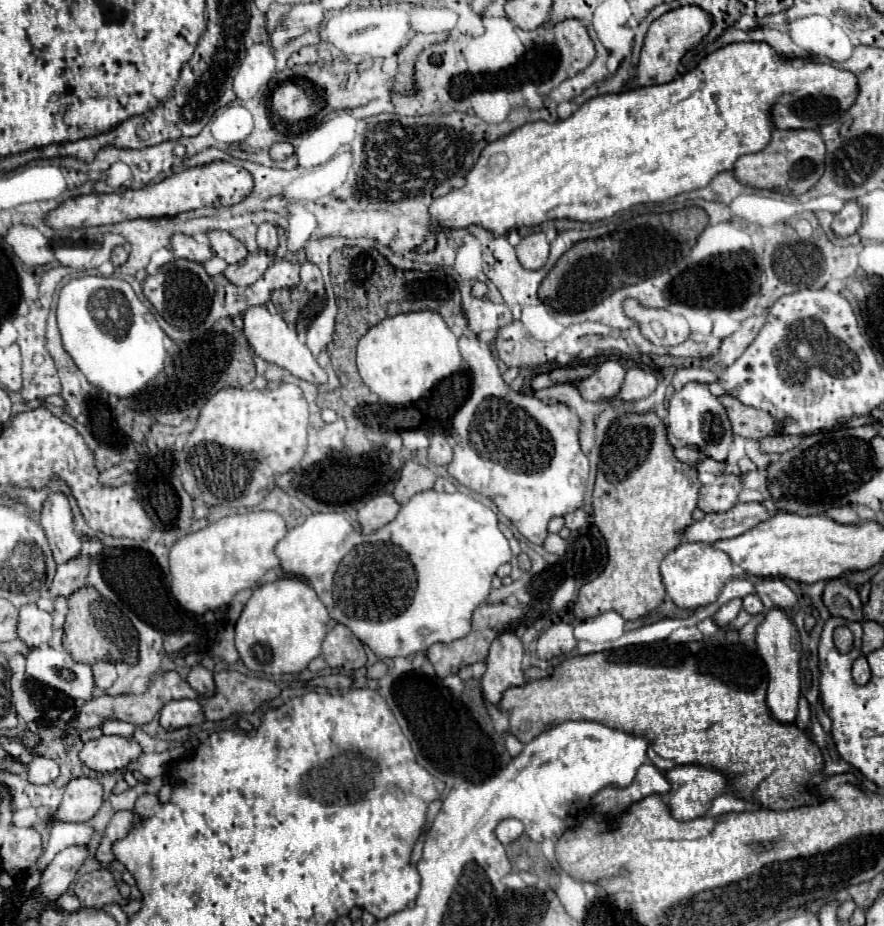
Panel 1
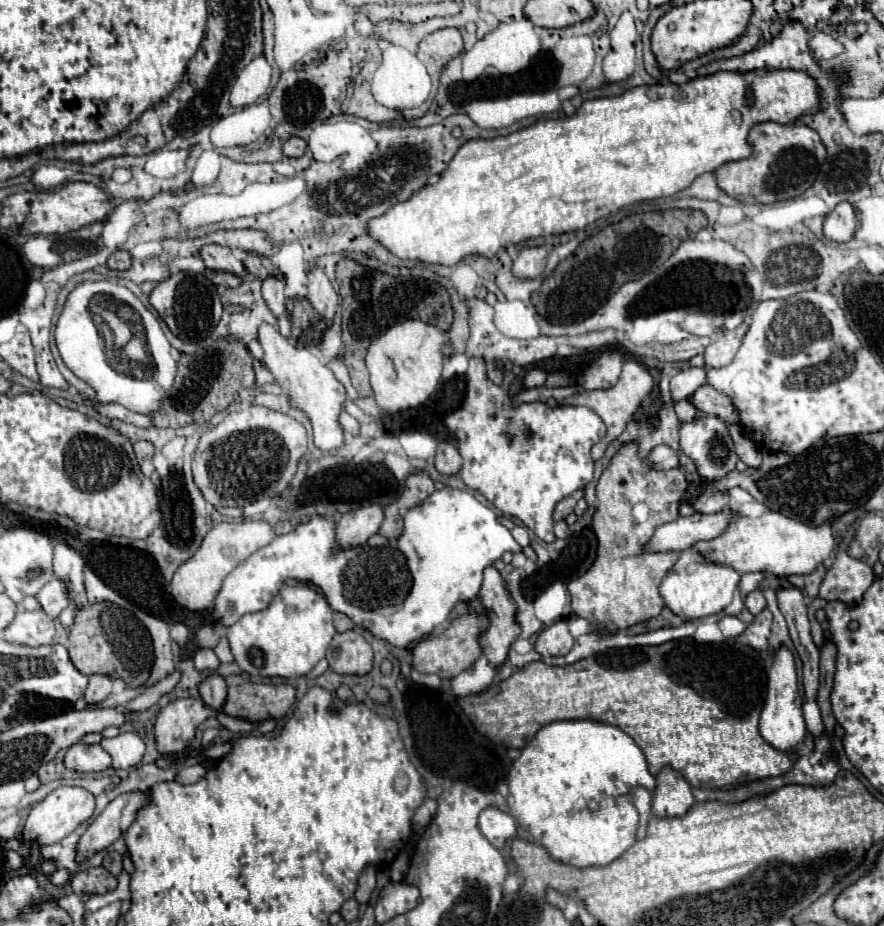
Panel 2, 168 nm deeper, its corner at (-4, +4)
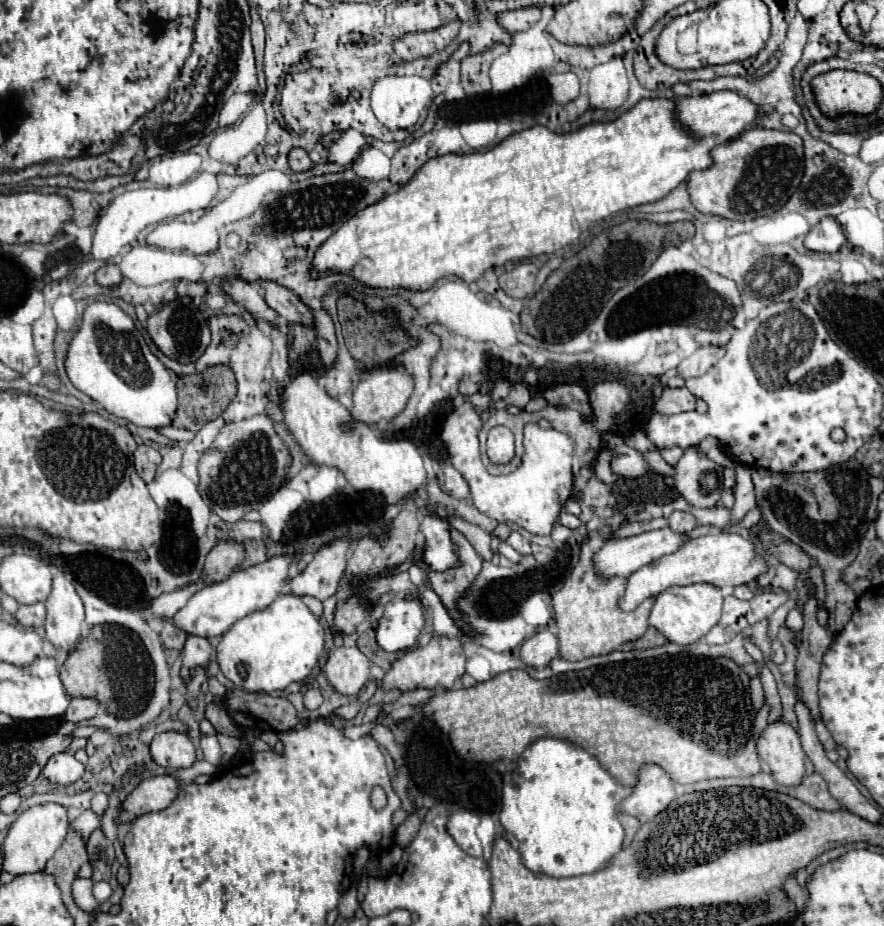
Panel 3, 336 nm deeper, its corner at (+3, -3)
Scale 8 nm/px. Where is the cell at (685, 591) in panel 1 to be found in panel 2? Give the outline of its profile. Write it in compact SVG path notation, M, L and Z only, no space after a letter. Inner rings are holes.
M685 550L681 552L675 566L669 570L667 578L663 580L661 598L665 606L673 614L681 616L683 620L699 620L725 610L731 604L731 598L739 586L739 580L741 576L733 568L719 566L719 564L705 564L703 558L699 558L699 554L695 554L693 550Z

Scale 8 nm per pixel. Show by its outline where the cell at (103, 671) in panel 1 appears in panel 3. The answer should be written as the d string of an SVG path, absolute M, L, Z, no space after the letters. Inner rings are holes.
M74 697L70 701L70 707L66 709L66 719L72 723L92 719L100 709L100 703L92 697Z

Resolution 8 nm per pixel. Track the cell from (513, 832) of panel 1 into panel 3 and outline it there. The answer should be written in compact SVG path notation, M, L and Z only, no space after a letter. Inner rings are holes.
M454 811L448 821L448 833L454 837L454 841L464 849L466 853L474 857L482 857L482 845L476 837L476 827L480 823L480 817L472 811Z

